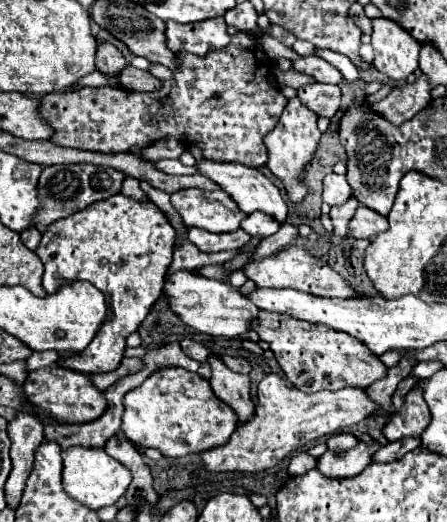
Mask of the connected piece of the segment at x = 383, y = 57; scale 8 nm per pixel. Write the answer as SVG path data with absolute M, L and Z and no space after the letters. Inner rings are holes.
M376 17L372 19L372 47L374 47L374 67L388 75L390 79L406 79L410 73L418 69L418 55L420 55L420 43L406 31L402 29L396 21L386 19L386 17Z

